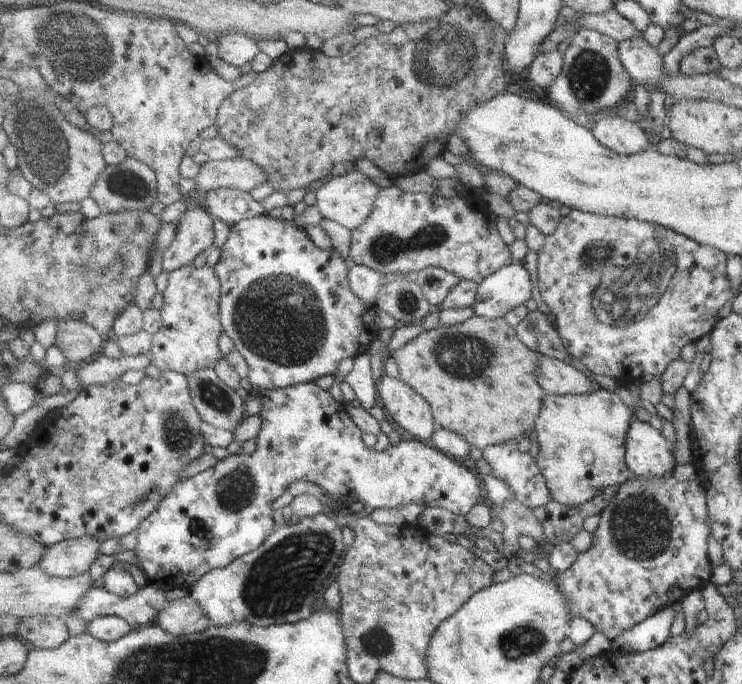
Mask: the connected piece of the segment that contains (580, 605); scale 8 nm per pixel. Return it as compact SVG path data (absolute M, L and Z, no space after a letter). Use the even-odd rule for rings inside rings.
M636 476L620 486L613 502L600 514L599 526L593 533L593 546L579 555L568 571L554 576L557 586L567 596L571 619L588 620L597 631L614 641L623 632L655 616L657 610L680 602L684 594L691 590L701 591L712 576L707 560L711 518L707 514L705 522L705 498L697 480L679 482L673 477L647 480Z

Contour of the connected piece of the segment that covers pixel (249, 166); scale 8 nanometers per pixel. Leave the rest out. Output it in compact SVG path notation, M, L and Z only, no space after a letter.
M245 157L235 160L211 161L201 165L201 172L194 180L196 194L206 197L217 188L249 192L261 184L269 185L267 172L253 160Z

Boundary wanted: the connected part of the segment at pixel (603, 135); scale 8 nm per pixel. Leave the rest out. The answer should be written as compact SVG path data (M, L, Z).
M607 117L597 121L591 131L603 146L620 155L634 155L652 148L648 134L638 122Z

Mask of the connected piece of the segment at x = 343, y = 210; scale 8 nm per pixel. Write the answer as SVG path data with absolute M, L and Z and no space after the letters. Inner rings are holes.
M355 168L354 171L340 172L337 178L326 180L315 191L315 205L323 217L339 222L345 228L353 230L361 224L365 224L367 218L371 216L381 189L369 176L365 176L361 170Z

